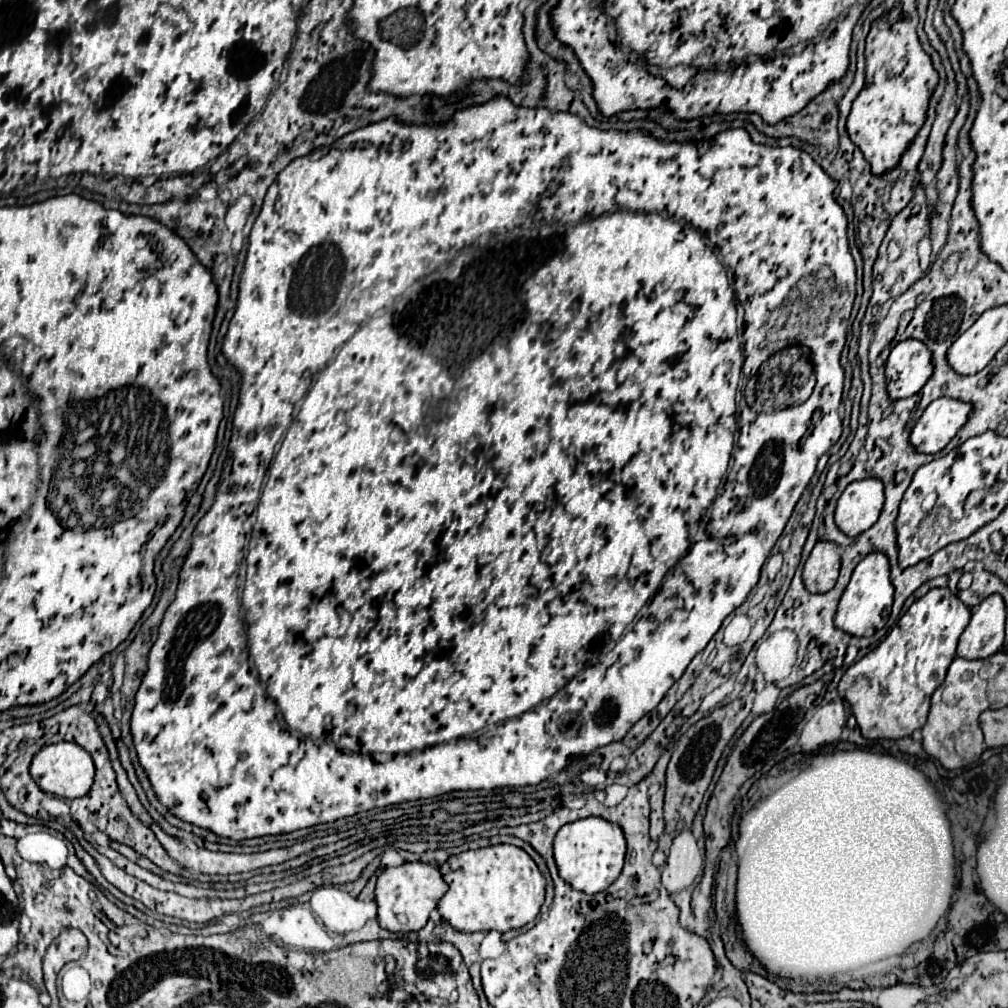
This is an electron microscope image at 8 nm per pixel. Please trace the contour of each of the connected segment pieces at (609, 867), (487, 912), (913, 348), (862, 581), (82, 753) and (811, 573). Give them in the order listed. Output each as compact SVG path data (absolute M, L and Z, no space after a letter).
M598 816L570 822L562 826L554 838L554 862L558 874L574 890L588 894L606 890L620 876L624 866L624 854L626 854L626 840L622 828Z
M496 844L488 848L478 848L478 850L468 850L458 856L450 856L442 866L440 866L442 878L448 884L448 892L442 896L438 902L438 912L442 918L452 926L458 928L458 932L508 932L514 928L522 928L528 922L532 922L540 906L544 902L544 878L536 866L536 862L522 850L512 844Z
M920 340L896 344L886 360L886 390L890 400L916 394L932 376L932 354Z
M882 552L868 554L854 568L852 578L840 598L838 612L834 616L836 628L850 636L872 636L876 630L884 628L884 624L890 616L892 594L894 594L894 586L890 580L890 566L888 566L886 554L882 554Z
M58 742L44 746L30 764L30 776L40 786L40 790L50 792L60 798L80 798L88 794L94 782L94 762L90 754L74 742Z
M818 542L804 564L802 580L808 592L820 594L834 588L840 570L840 550L834 542Z

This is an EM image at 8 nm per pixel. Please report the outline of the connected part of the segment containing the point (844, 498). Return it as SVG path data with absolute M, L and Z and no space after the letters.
M878 478L852 482L838 500L836 524L846 536L856 538L878 520L882 504L884 488Z

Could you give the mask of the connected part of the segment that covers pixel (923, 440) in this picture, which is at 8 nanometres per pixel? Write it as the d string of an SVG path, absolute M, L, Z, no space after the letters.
M954 398L932 400L910 432L910 444L916 452L938 454L968 422L972 406Z

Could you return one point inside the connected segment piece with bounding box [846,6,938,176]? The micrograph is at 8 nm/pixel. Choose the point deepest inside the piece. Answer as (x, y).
(900, 78)

